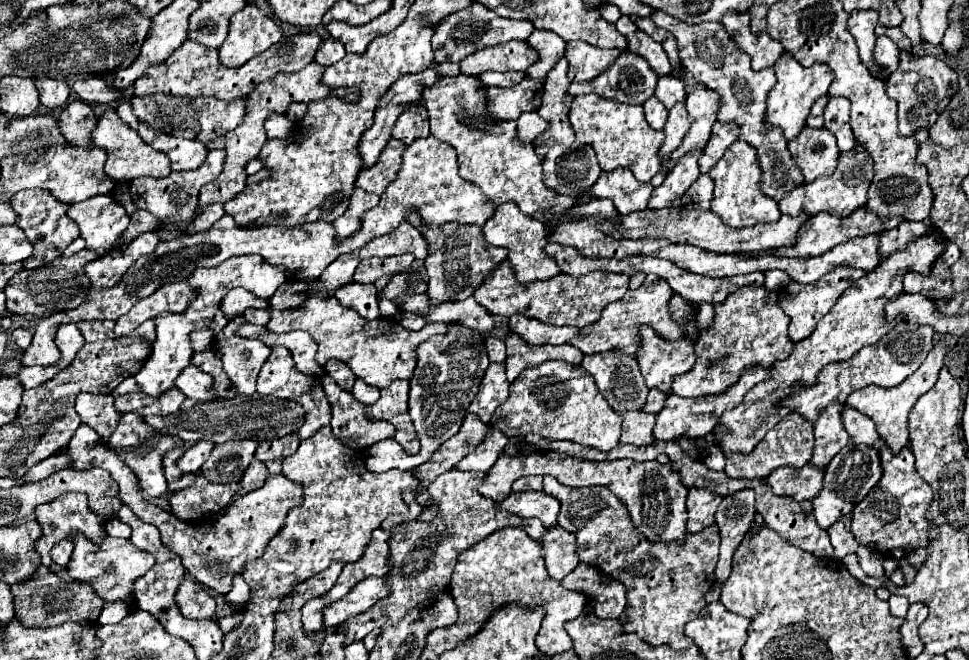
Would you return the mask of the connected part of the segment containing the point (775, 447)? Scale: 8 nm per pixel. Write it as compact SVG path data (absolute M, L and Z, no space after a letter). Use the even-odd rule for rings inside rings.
M798 412L788 414L784 420L780 420L768 434L758 442L758 446L748 454L732 454L726 458L726 468L724 472L730 478L766 478L770 472L774 472L780 466L790 466L790 468L802 468L804 464L810 462L814 450L814 434L812 434L812 422L806 418L800 418Z

